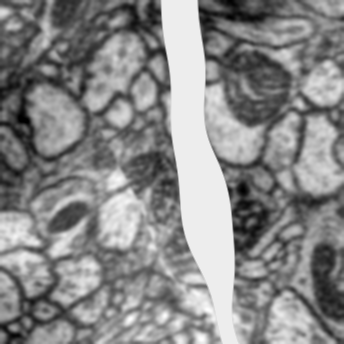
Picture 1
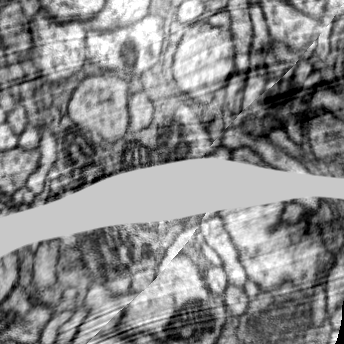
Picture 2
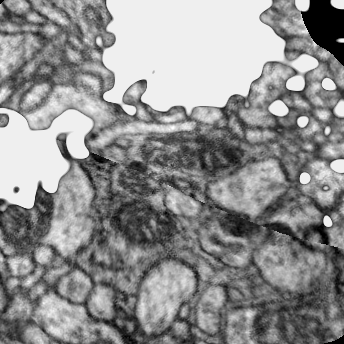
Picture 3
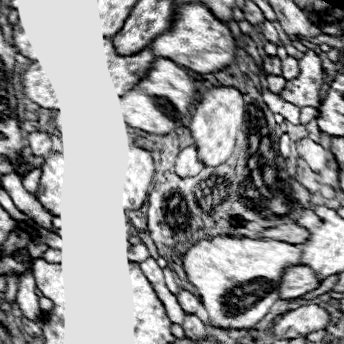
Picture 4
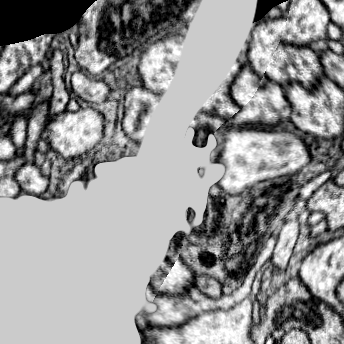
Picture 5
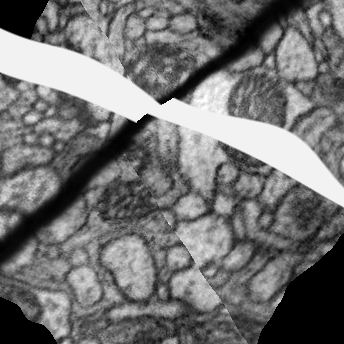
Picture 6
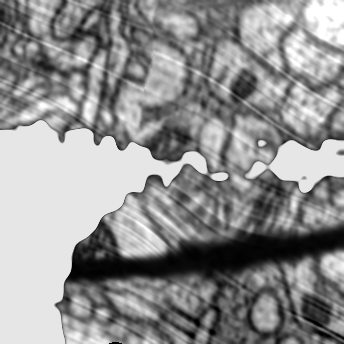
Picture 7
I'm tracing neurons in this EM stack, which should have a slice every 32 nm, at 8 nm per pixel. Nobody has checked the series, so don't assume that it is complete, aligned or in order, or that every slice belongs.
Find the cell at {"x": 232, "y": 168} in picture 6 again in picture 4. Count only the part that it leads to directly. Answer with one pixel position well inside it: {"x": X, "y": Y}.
{"x": 190, "y": 302}

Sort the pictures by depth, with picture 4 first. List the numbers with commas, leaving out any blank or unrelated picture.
4, 2, 7, 5, 3, 1, 6

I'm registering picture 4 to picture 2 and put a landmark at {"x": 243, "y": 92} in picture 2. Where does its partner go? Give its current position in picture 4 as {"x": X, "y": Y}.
{"x": 54, "y": 231}

